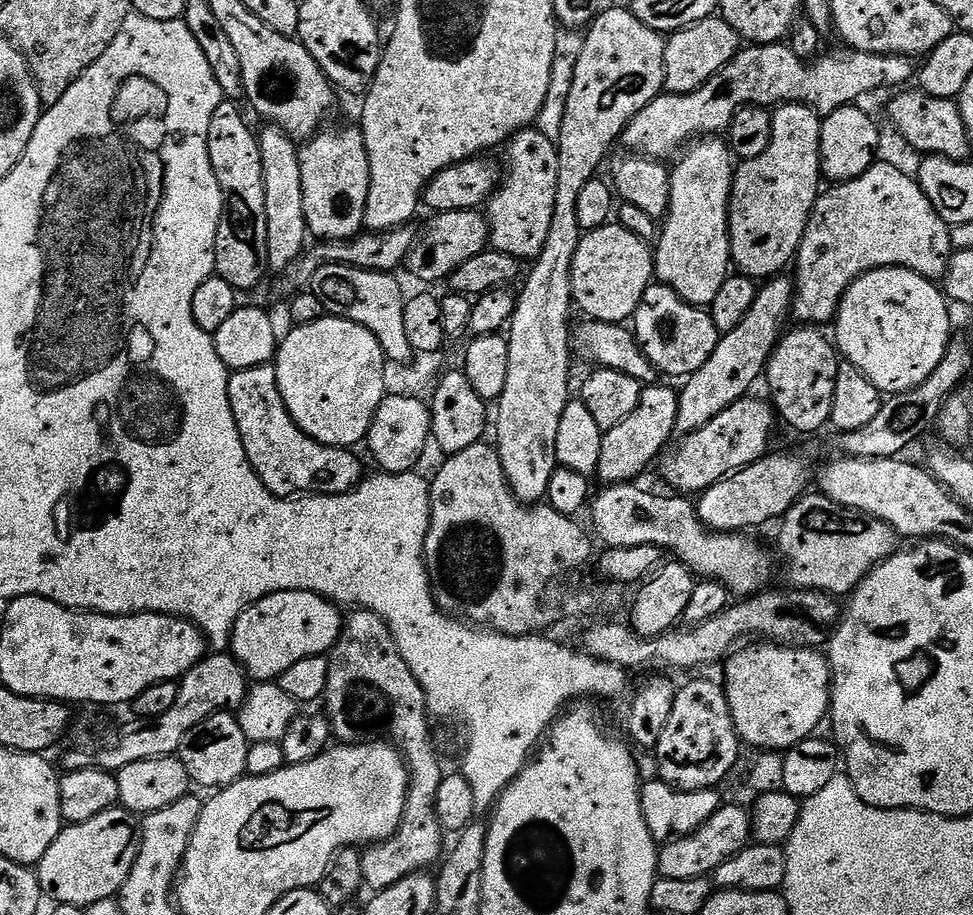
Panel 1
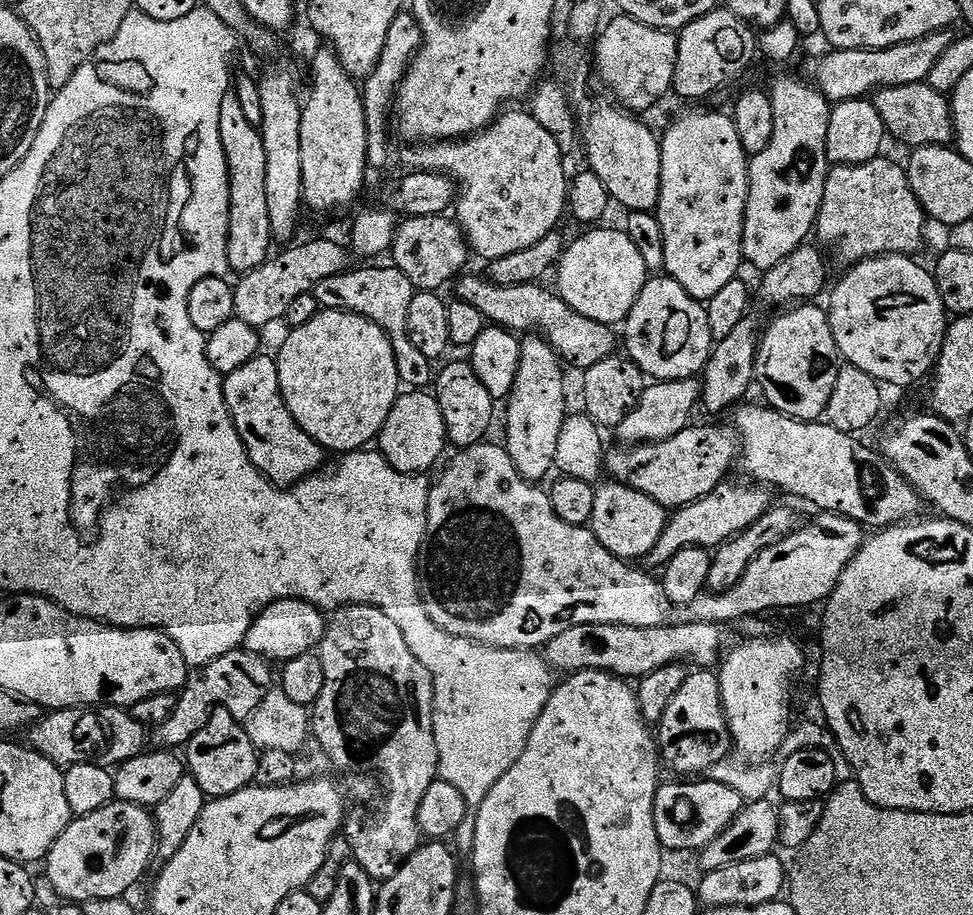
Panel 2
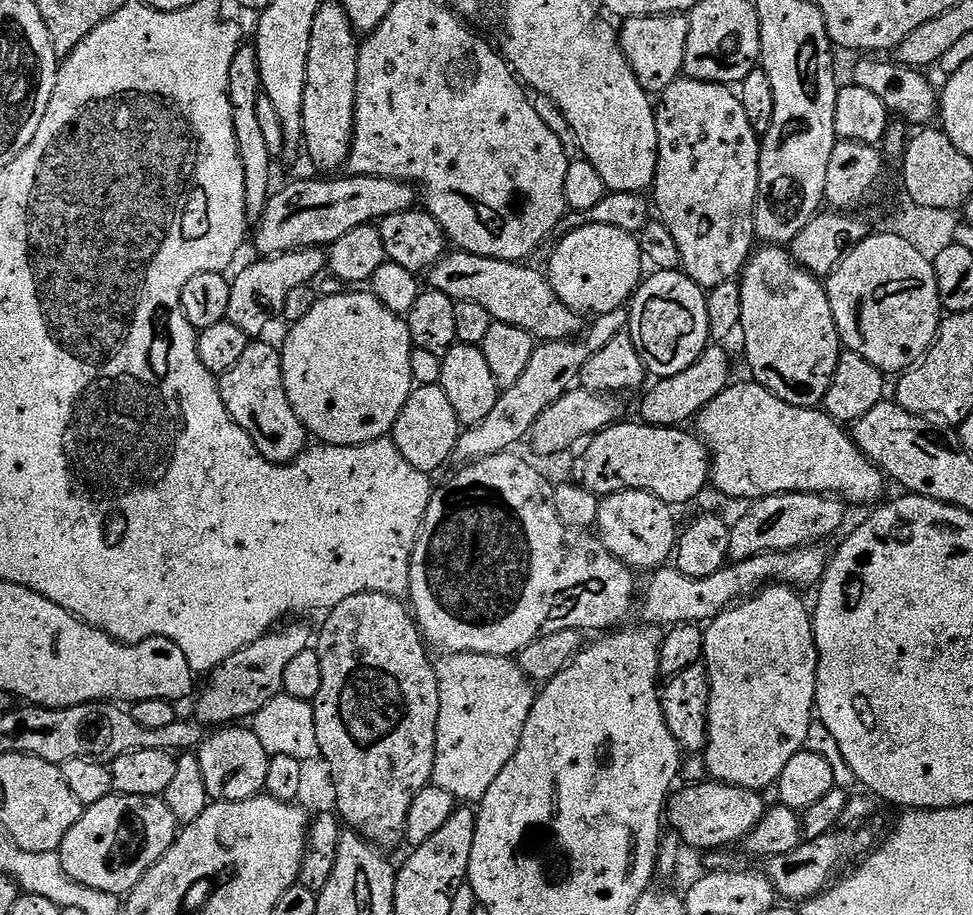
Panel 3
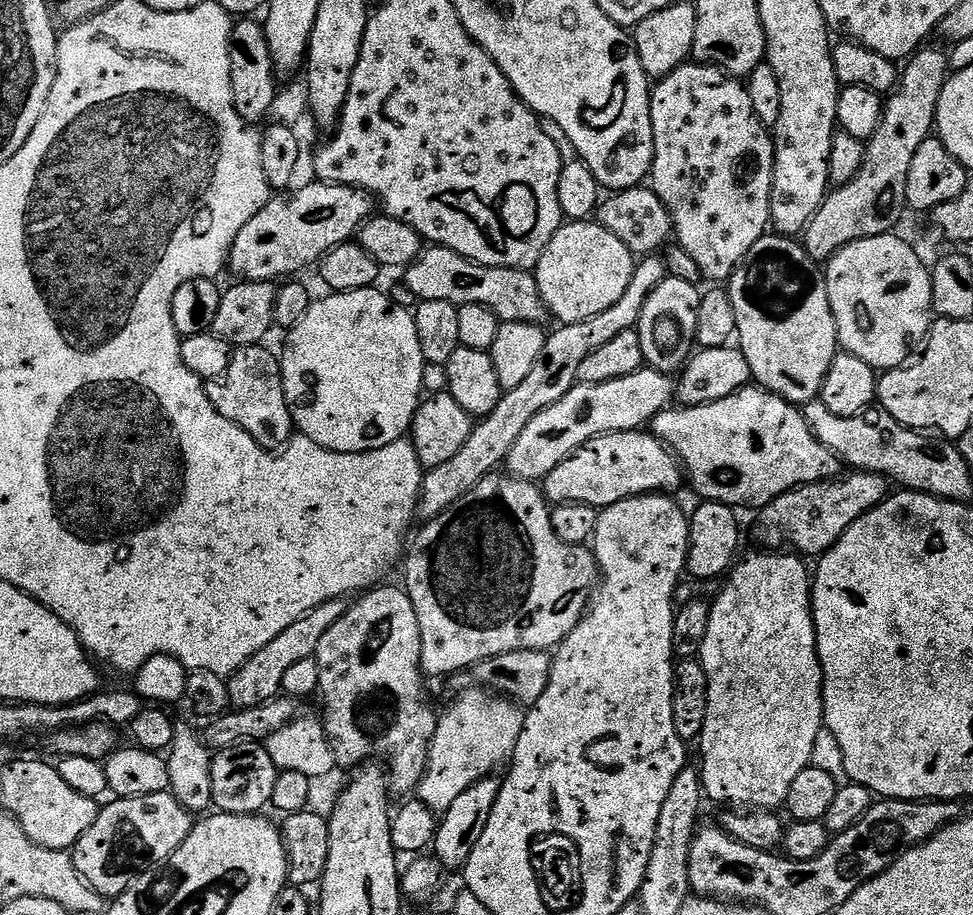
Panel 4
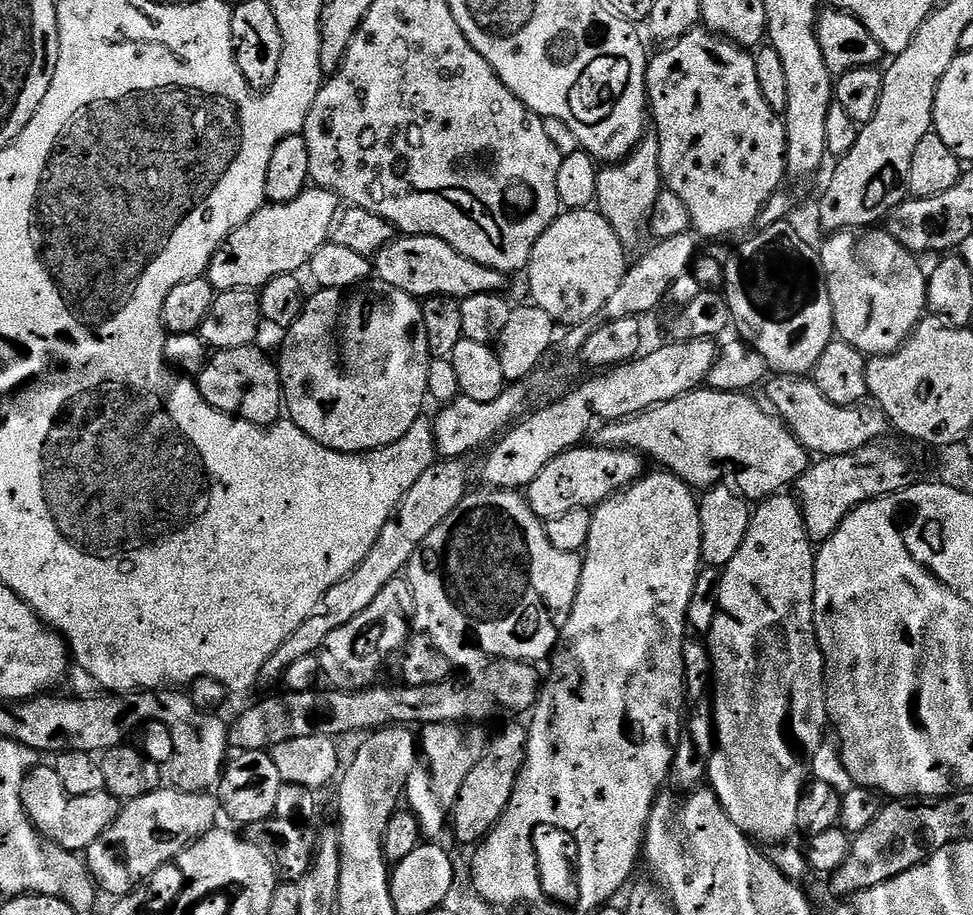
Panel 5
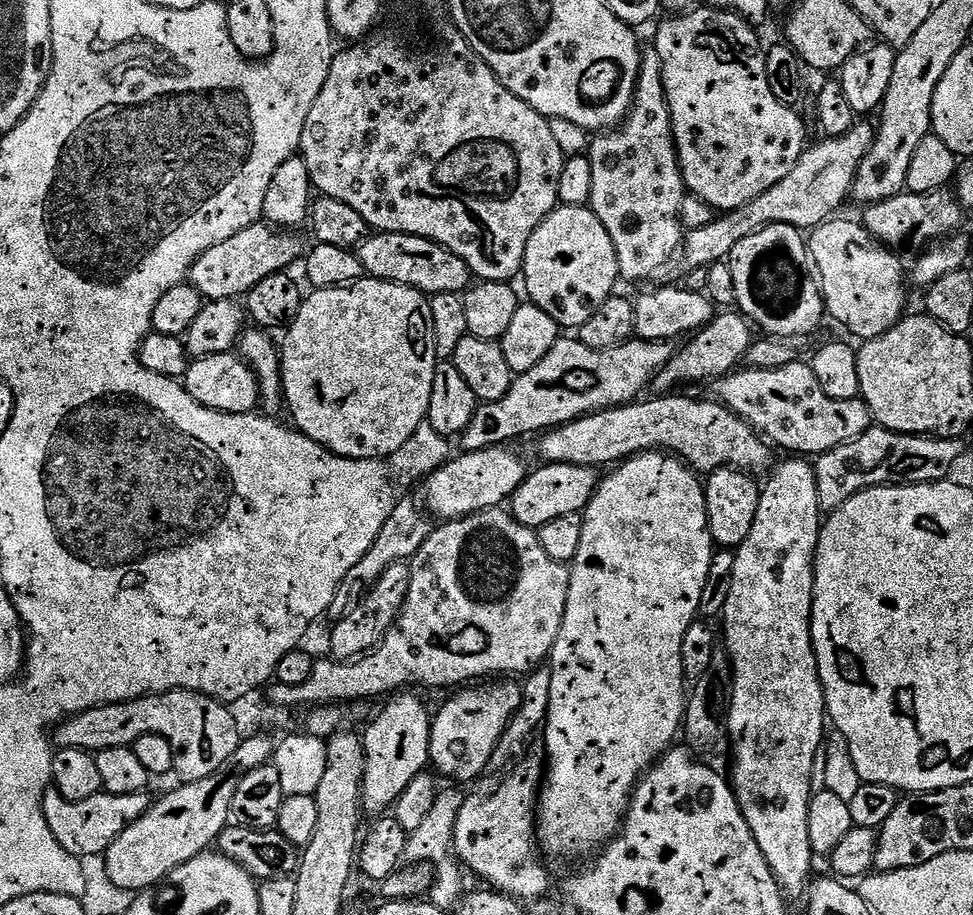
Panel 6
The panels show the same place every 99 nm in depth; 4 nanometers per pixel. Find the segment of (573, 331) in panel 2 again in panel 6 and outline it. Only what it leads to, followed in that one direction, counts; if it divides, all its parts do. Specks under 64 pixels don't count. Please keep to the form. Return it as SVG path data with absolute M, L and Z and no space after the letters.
M376 232L360 241L355 254L371 279L410 286L431 298L438 294L468 291L473 283L472 271L450 250L421 236L407 236L401 232Z

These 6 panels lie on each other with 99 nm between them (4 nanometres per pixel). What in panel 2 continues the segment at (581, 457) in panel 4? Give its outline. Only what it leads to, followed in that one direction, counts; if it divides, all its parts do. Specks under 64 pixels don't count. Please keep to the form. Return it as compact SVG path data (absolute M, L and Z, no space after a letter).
M704 424L701 428L689 426L683 428L674 438L662 440L655 444L642 444L639 446L624 447L619 446L607 453L606 472L617 484L626 484L629 488L636 488L642 494L654 498L665 510L675 510L685 508L688 504L693 504L701 500L710 490L725 483L729 479L728 471L732 468L732 463L738 460L738 436L731 427L715 428L712 424Z

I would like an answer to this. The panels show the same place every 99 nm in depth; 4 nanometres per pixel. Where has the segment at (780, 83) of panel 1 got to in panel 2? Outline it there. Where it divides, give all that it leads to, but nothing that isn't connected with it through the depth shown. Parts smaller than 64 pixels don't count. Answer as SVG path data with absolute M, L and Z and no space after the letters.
M951 31L926 34L914 42L902 42L889 48L859 48L858 50L828 50L828 53L816 64L814 83L820 92L833 105L847 100L859 100L875 93L881 88L910 86L927 81L934 62L946 54L954 39Z

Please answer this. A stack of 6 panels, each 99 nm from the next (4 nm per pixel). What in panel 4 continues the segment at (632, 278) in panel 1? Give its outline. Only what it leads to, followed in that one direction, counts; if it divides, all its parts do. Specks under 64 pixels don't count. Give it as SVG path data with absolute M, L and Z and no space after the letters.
M591 219L574 220L561 224L550 238L534 275L545 309L551 315L553 312L560 324L573 324L614 306L626 294L636 266L632 251L610 230Z

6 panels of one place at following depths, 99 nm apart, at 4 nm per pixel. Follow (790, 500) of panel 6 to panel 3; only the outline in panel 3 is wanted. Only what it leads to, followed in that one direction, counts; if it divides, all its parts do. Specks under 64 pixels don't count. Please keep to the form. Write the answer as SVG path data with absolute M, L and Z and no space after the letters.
M768 586L749 596L743 602L727 608L717 620L711 621L704 628L704 659L702 661L708 673L708 742L704 745L702 759L708 767L708 772L713 781L728 784L731 788L751 788L753 790L765 790L777 783L786 770L786 762L794 758L794 754L805 751L807 734L814 721L816 711L816 634L812 630L812 616L810 608L800 601L801 593L791 586Z

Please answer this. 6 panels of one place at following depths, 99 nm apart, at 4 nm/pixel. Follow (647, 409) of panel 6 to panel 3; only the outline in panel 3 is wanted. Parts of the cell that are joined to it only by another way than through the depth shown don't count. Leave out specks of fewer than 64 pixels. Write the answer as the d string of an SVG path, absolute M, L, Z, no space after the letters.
M755 382L736 384L724 389L718 398L705 406L695 417L695 431L703 440L710 457L710 480L724 496L732 500L755 502L768 496L785 496L788 492L831 494L845 505L872 504L876 506L885 499L886 477L875 464L860 452L855 439L848 436L843 427L832 420L827 412L814 408L794 408L770 394Z

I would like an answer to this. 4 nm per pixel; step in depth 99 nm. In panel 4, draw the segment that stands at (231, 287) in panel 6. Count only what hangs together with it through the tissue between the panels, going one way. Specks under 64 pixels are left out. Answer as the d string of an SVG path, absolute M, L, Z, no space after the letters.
M311 182L301 188L293 187L287 194L276 194L242 230L238 230L238 236L232 243L230 253L230 268L241 272L245 281L262 280L276 282L281 278L288 278L291 272L304 268L307 264L315 265L324 259L324 255L340 244L347 244L357 235L358 229L369 216L373 215L374 200L369 193L362 188L347 188L344 184L330 184L327 182Z

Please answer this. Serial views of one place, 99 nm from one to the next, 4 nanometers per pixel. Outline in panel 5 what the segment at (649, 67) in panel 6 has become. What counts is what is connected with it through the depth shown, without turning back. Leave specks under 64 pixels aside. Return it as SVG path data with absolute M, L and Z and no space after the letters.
M645 135L644 139L619 162L609 163L599 169L596 191L598 211L608 219L614 234L618 234L625 249L632 250L639 242L640 235L646 232L652 207L656 204L660 191L660 144L656 141L655 135Z

